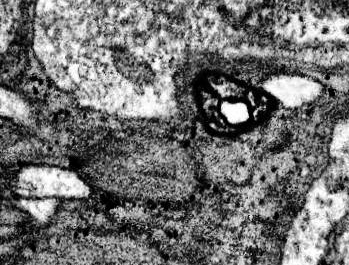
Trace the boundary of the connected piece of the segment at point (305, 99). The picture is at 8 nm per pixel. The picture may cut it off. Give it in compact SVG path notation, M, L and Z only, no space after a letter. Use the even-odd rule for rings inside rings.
M274 73L260 83L260 91L286 109L302 109L324 97L326 87L300 73Z

